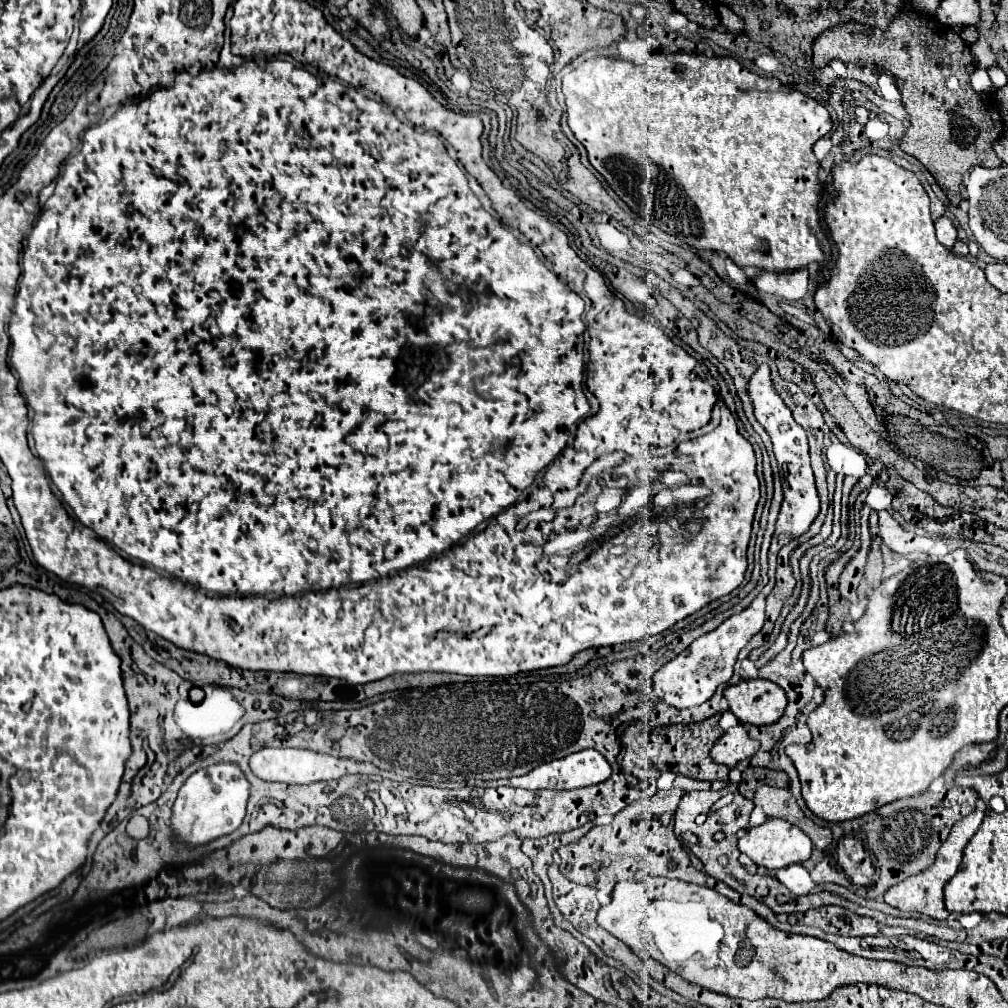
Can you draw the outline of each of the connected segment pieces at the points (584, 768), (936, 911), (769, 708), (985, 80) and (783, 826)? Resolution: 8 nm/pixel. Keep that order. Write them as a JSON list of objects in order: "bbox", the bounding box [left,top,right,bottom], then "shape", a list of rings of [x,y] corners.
[{"bbox":[484,750,612,790],"shape":[[[580,750],[574,754],[568,754],[560,760],[552,760],[552,762],[544,762],[538,768],[534,768],[532,772],[528,772],[526,776],[518,776],[518,778],[506,778],[500,782],[484,782],[484,786],[514,786],[514,788],[528,788],[528,790],[542,790],[542,788],[550,788],[550,790],[574,790],[574,788],[584,788],[584,786],[592,786],[592,784],[600,784],[604,780],[608,780],[612,774],[612,768],[608,764],[608,760],[598,752],[598,750]]]},{"bbox":[884,810,984,920],"shape":[[[974,810],[972,814],[968,814],[968,818],[962,818],[960,822],[956,822],[950,830],[950,836],[948,840],[940,846],[938,854],[936,854],[936,862],[926,868],[924,872],[916,874],[916,876],[910,876],[906,880],[902,880],[900,884],[894,884],[886,894],[884,894],[884,902],[902,910],[902,912],[920,912],[924,916],[930,916],[930,918],[936,918],[936,920],[946,920],[948,918],[948,910],[944,906],[944,886],[946,882],[956,874],[960,862],[962,862],[962,852],[966,848],[966,844],[970,842],[970,838],[976,834],[976,830],[980,828],[982,820],[984,820],[984,812],[980,810]]]},{"bbox":[724,678,788,726],"shape":[[[760,678],[758,680],[742,680],[740,684],[726,686],[724,688],[724,698],[730,704],[730,712],[740,722],[748,722],[748,724],[756,724],[756,726],[778,722],[778,718],[784,714],[784,708],[788,704],[786,692],[780,686],[776,686],[770,680],[760,680]]]},{"bbox":[972,70,994,94],"shape":[[[976,70],[976,72],[972,74],[972,88],[974,88],[976,92],[984,92],[984,94],[994,92],[992,80],[990,80],[990,76],[988,76],[986,70]]]},{"bbox":[738,818,812,870],"shape":[[[768,818],[762,826],[748,828],[746,836],[738,840],[738,848],[742,854],[750,856],[758,866],[766,870],[778,870],[778,868],[786,868],[790,864],[802,864],[804,860],[808,860],[812,854],[812,840],[798,826],[792,826],[790,822],[784,822],[784,820]]]}]

